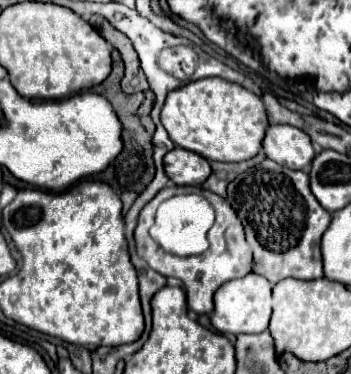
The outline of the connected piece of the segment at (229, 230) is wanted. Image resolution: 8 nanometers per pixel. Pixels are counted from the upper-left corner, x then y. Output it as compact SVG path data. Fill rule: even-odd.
M166 186L162 188L154 200L150 200L142 212L140 212L140 218L138 218L138 226L136 226L136 232L134 232L134 238L136 238L136 248L138 248L138 254L148 262L148 266L156 272L160 272L162 276L176 276L184 282L184 288L186 288L186 298L188 298L188 306L198 312L198 314L210 314L214 310L214 292L228 280L234 280L234 278L242 278L246 274L250 274L252 270L252 248L250 244L246 242L246 236L244 236L244 226L236 214L236 210L218 194L210 192L210 190L204 190L204 188L198 188L198 186ZM176 194L202 194L214 208L216 212L216 222L212 226L212 230L208 232L208 242L210 242L210 248L206 250L206 254L198 254L198 256L174 256L174 254L166 254L160 246L156 246L156 242L150 238L148 230L150 230L150 224L154 224L154 214L156 214L156 208L176 196Z

